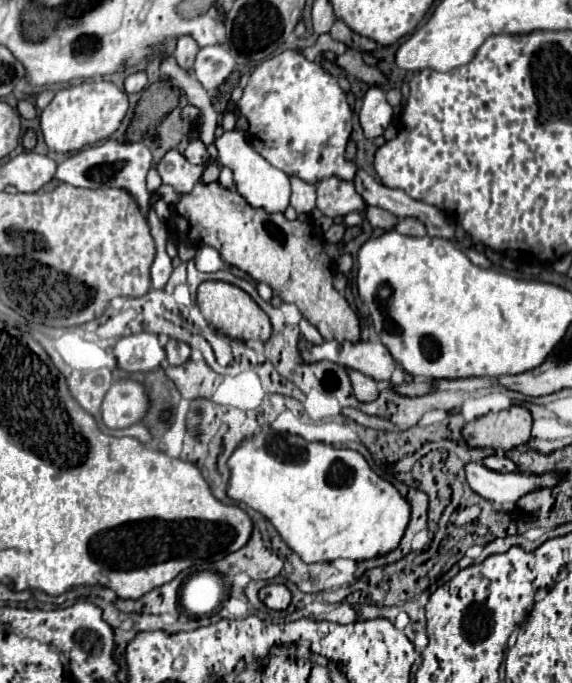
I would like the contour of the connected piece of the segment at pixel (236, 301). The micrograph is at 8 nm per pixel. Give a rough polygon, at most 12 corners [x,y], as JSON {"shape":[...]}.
{"shape":[[198,286],[206,322],[234,340],[266,342],[266,312],[242,288]]}

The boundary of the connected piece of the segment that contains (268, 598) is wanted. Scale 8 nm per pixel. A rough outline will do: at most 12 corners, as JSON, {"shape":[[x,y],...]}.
{"shape":[[268,584],[260,600],[272,610],[286,610],[292,594],[284,584]]}

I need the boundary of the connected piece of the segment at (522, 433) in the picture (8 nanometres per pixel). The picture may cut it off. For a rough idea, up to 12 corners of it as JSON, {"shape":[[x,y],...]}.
{"shape":[[524,406],[468,422],[470,448],[512,450],[530,440]]}

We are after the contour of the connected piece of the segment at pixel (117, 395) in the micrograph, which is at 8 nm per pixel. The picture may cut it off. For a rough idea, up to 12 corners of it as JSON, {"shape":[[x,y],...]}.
{"shape":[[134,380],[112,384],[102,402],[108,428],[142,420],[148,398]]}

